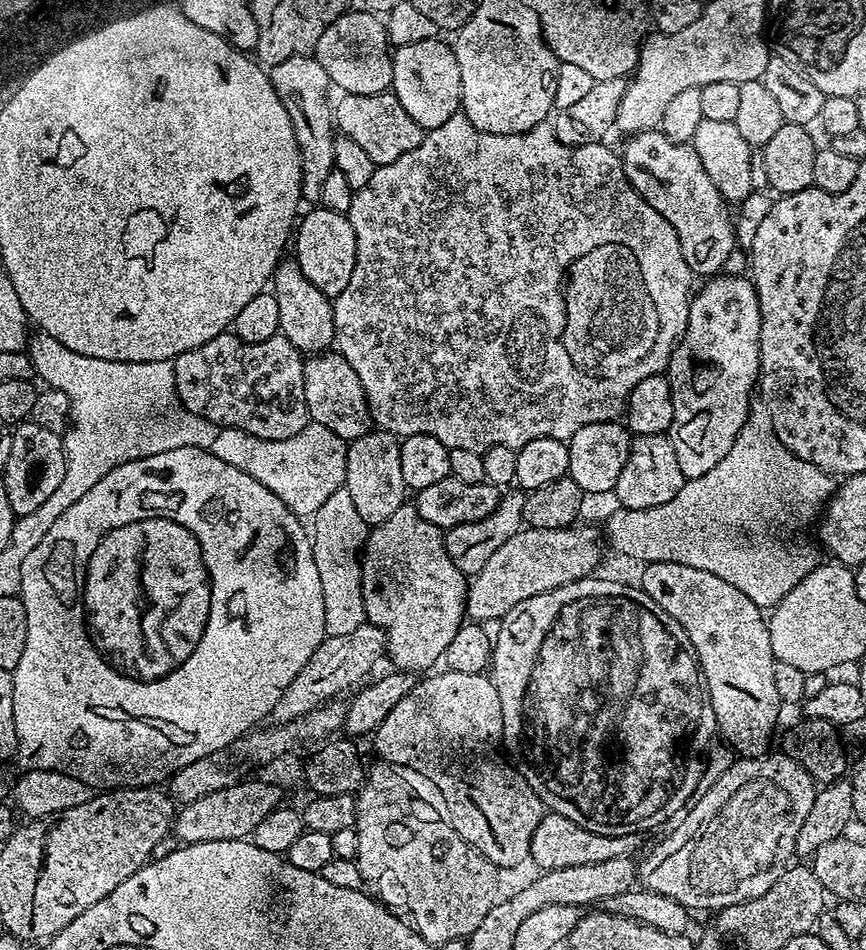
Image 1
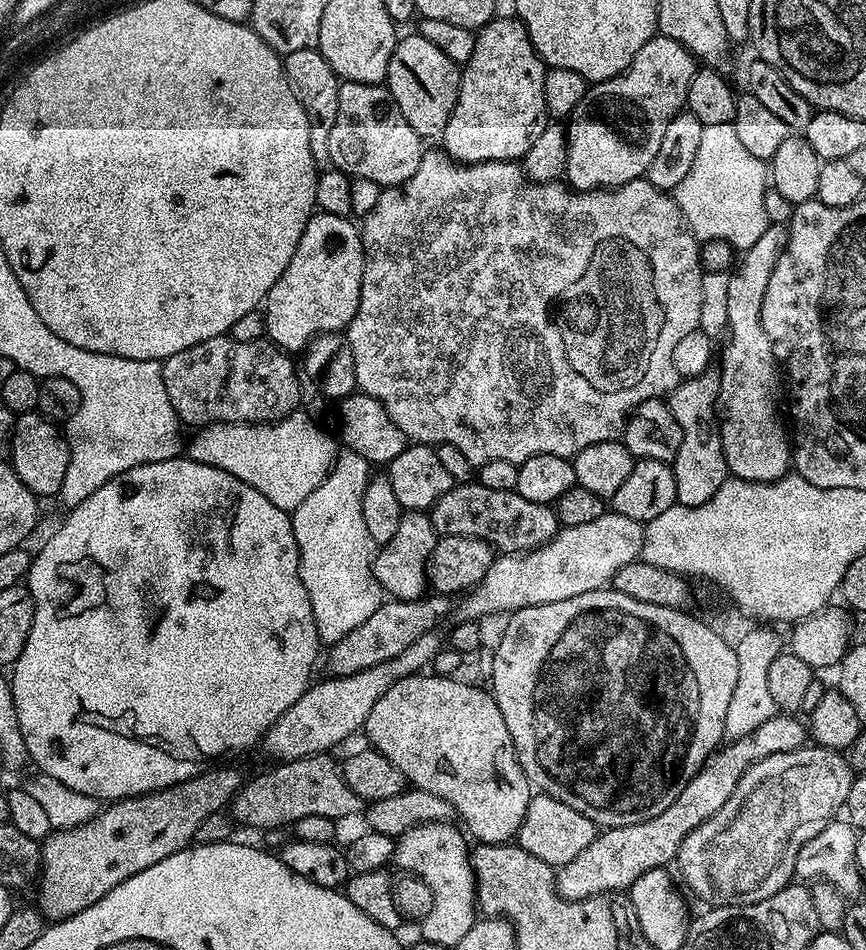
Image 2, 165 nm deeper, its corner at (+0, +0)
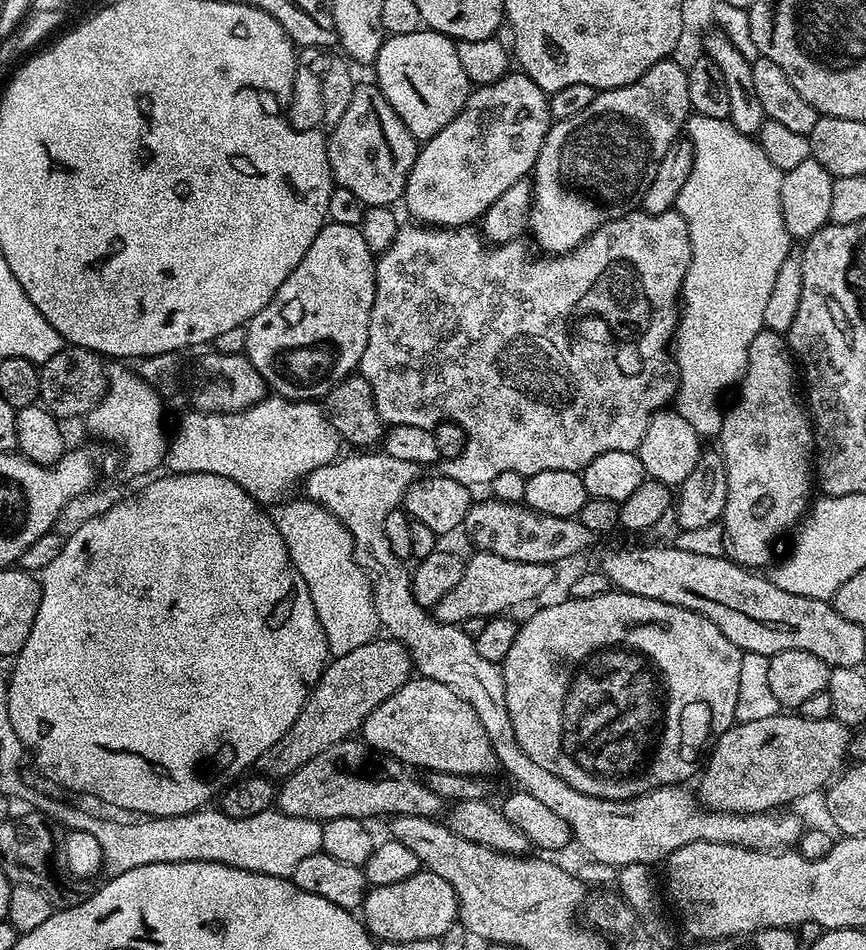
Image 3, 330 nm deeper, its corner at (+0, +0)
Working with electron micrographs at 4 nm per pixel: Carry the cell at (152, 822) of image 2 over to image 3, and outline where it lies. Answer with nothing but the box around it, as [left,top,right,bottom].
[254,638,413,782]

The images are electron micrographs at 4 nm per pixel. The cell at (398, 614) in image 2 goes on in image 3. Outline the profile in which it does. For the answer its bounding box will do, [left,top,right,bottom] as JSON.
[434,551,557,626]

